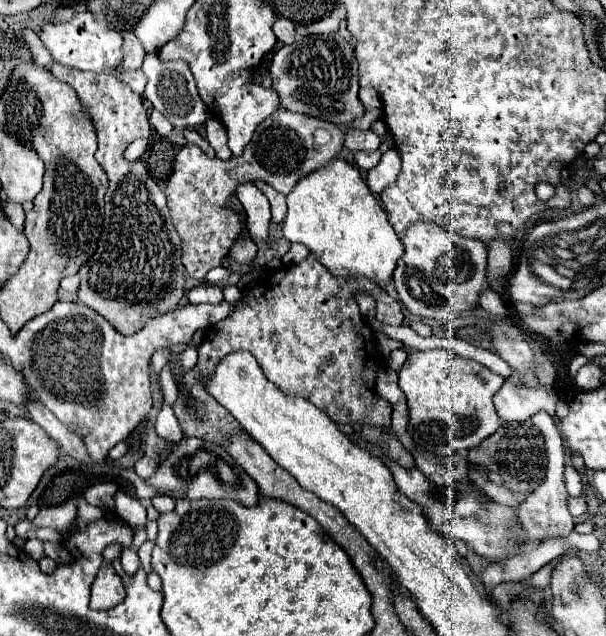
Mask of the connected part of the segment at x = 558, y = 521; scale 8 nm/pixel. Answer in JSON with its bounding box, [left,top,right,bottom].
[516,412,574,542]

